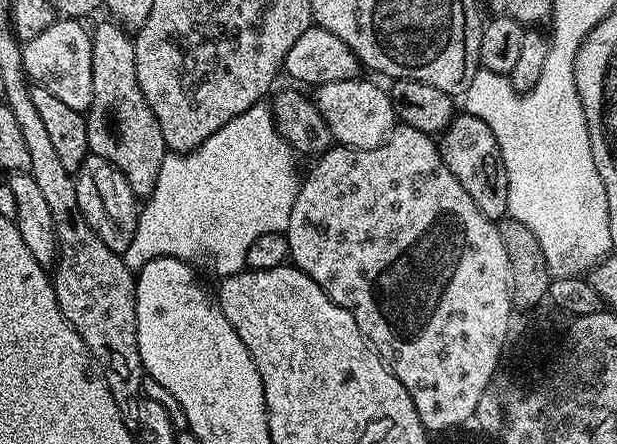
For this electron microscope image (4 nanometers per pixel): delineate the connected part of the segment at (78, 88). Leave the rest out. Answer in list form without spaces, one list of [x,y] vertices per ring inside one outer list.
[[[57,18],[37,38],[22,41],[23,69],[32,85],[40,84],[65,102],[78,116],[86,116],[93,102],[93,50],[88,25],[75,18]]]

